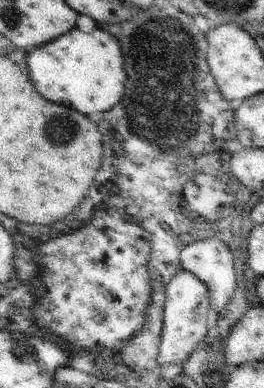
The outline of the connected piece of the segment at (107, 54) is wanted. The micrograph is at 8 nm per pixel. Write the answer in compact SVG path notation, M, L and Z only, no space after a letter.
M76 26L51 43L28 52L29 79L34 81L36 91L46 100L67 106L83 115L106 113L124 95L126 71L120 51L120 43L110 33L98 27L92 33L84 33Z

